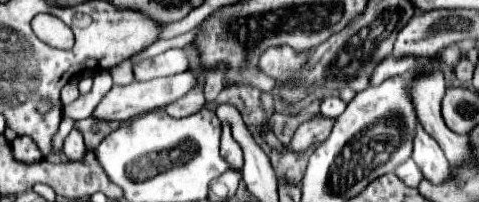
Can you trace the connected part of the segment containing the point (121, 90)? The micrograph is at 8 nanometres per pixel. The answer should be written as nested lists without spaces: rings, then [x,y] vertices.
[[[181,72],[177,76],[167,76],[167,78],[157,78],[157,80],[149,80],[149,82],[131,82],[127,86],[113,86],[103,100],[97,104],[97,108],[93,110],[93,118],[97,120],[117,120],[117,122],[125,122],[133,116],[157,110],[157,108],[165,108],[167,104],[179,100],[181,96],[185,96],[193,86],[197,84],[197,78],[191,72]]]

